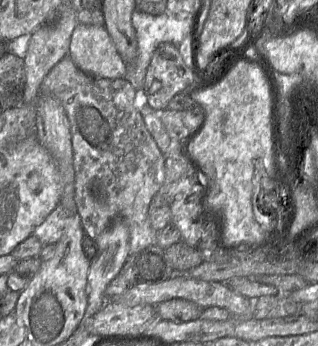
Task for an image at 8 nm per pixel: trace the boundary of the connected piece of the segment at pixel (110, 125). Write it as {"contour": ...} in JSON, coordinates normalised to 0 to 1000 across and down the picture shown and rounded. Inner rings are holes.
{"contour":[[[217,162],[186,176],[145,217],[126,249],[129,275],[167,275],[198,306],[220,358],[226,428],[230,428],[230,477],[236,494],[236,552],[233,578],[242,595],[245,618],[255,633],[264,673],[280,688],[299,694],[330,662],[336,662],[362,633],[384,636],[406,662],[406,725],[409,734],[431,731],[469,711],[494,705],[494,668],[472,647],[465,604],[478,572],[500,555],[519,523],[519,462],[522,454],[500,434],[481,396],[462,376],[443,327],[437,321],[440,269],[393,225],[299,225],[255,199],[248,199]]]}

